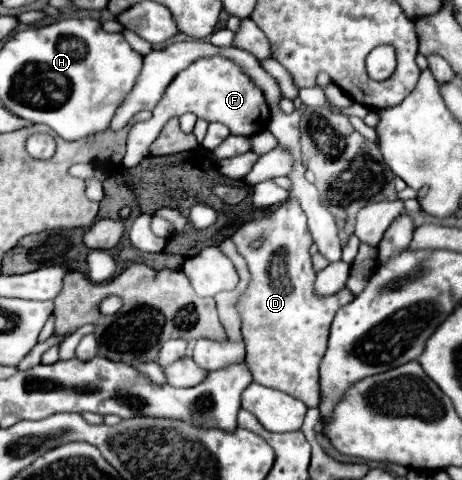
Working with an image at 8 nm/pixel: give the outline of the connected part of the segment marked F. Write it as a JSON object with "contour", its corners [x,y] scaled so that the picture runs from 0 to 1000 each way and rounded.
{"contour":[[[481,117],[437,121],[437,125],[424,125],[420,133],[411,133],[403,146],[381,154],[372,175],[364,175],[364,183],[355,188],[355,200],[329,229],[325,250],[294,254],[281,267],[264,342],[273,350],[286,350],[312,325],[320,325],[325,304],[342,288],[355,258],[377,242],[394,242],[398,233],[416,233],[446,254],[489,258],[502,279],[519,279],[519,283],[550,283],[554,275],[567,275],[584,250],[584,225],[580,225],[567,192],[537,167],[537,158],[528,150],[519,150],[519,142],[506,129],[498,129]]]}

